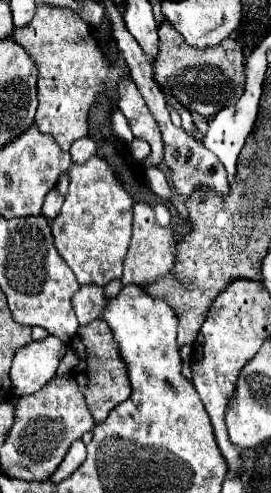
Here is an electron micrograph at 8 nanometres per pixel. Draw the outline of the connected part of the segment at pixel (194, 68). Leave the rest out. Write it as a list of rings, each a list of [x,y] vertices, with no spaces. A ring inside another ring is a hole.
[[[163,21],[159,27],[161,51],[153,63],[157,85],[175,95],[189,111],[203,117],[213,117],[223,107],[233,105],[245,89],[245,55],[243,47],[235,39],[225,39],[215,47],[195,49],[183,41],[183,35],[169,23]]]

